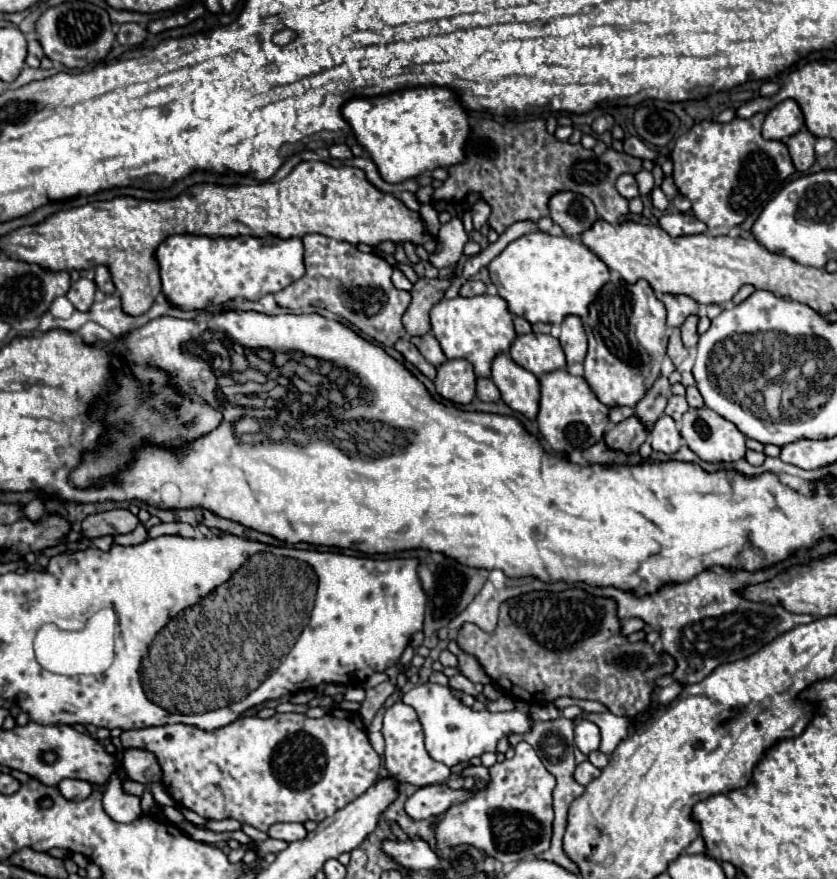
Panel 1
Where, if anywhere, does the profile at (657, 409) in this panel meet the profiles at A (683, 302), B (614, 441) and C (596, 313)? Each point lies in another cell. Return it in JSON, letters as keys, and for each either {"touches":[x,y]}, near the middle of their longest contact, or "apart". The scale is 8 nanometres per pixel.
{"A":"apart","B":{"touches":[641,423]},"C":{"touches":[647,391]}}

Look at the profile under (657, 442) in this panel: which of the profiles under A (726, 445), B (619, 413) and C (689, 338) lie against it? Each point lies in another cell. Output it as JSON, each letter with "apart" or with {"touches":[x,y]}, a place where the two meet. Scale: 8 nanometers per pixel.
{"A":{"touches":[680,434]},"B":"apart","C":"apart"}

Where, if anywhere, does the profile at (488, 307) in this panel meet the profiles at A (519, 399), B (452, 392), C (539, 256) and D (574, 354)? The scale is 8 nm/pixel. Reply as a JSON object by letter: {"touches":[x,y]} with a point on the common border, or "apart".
{"A":{"touches":[492,361]},"B":{"touches":[466,361]},"C":{"touches":[506,303]},"D":"apart"}

